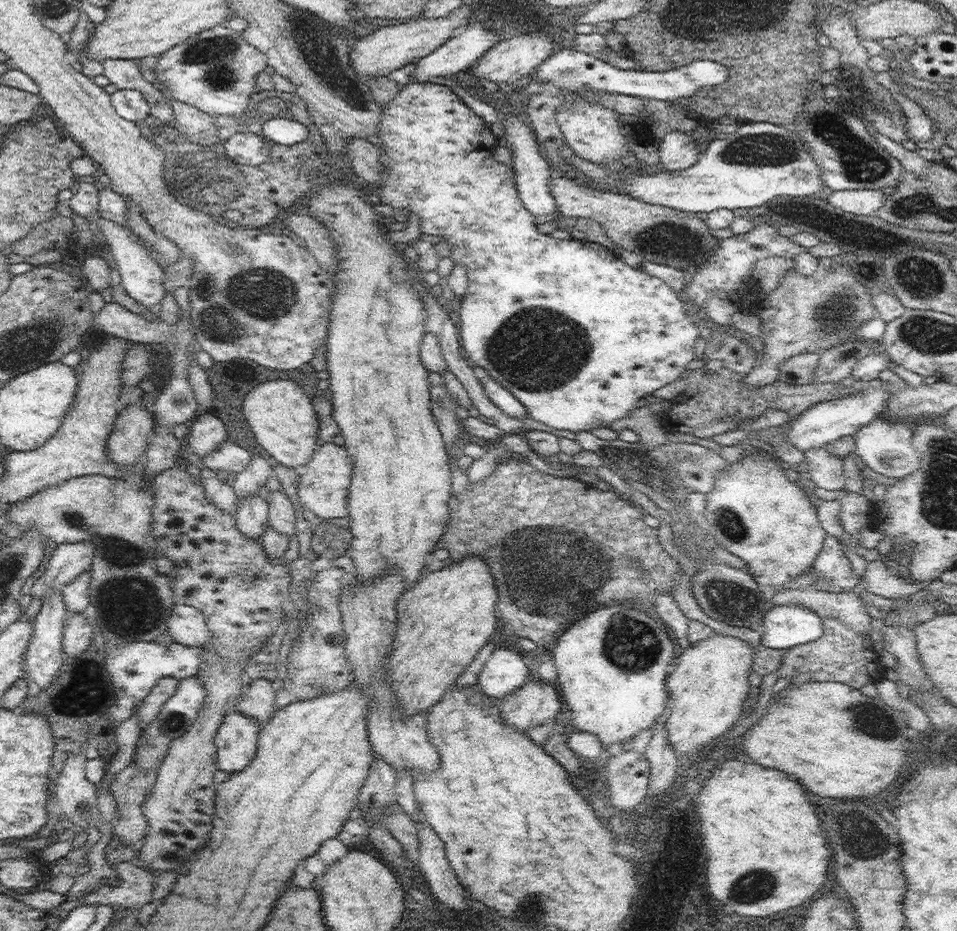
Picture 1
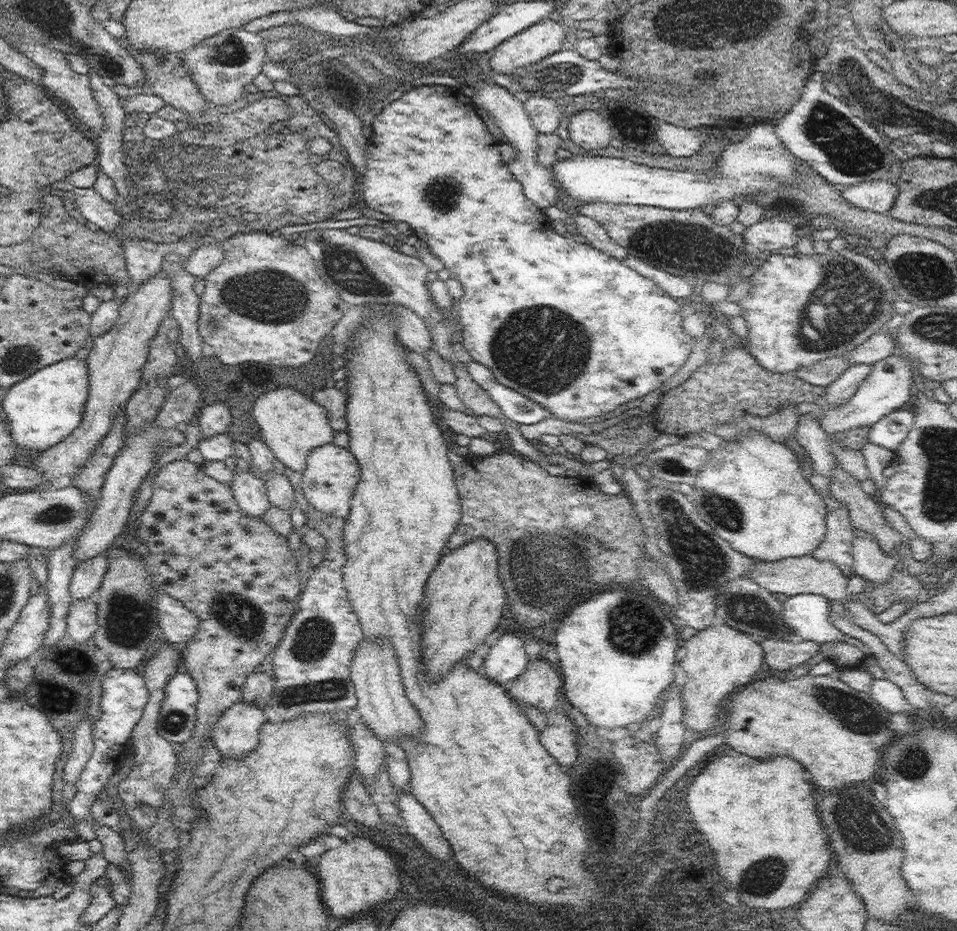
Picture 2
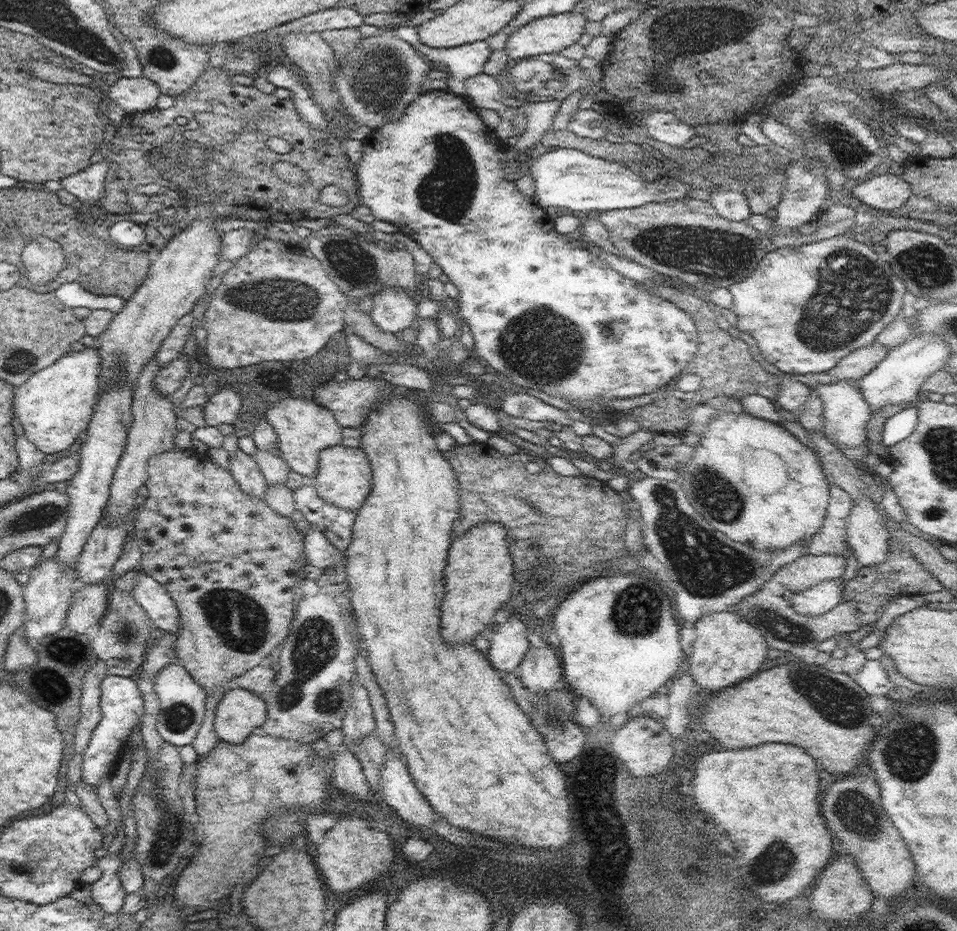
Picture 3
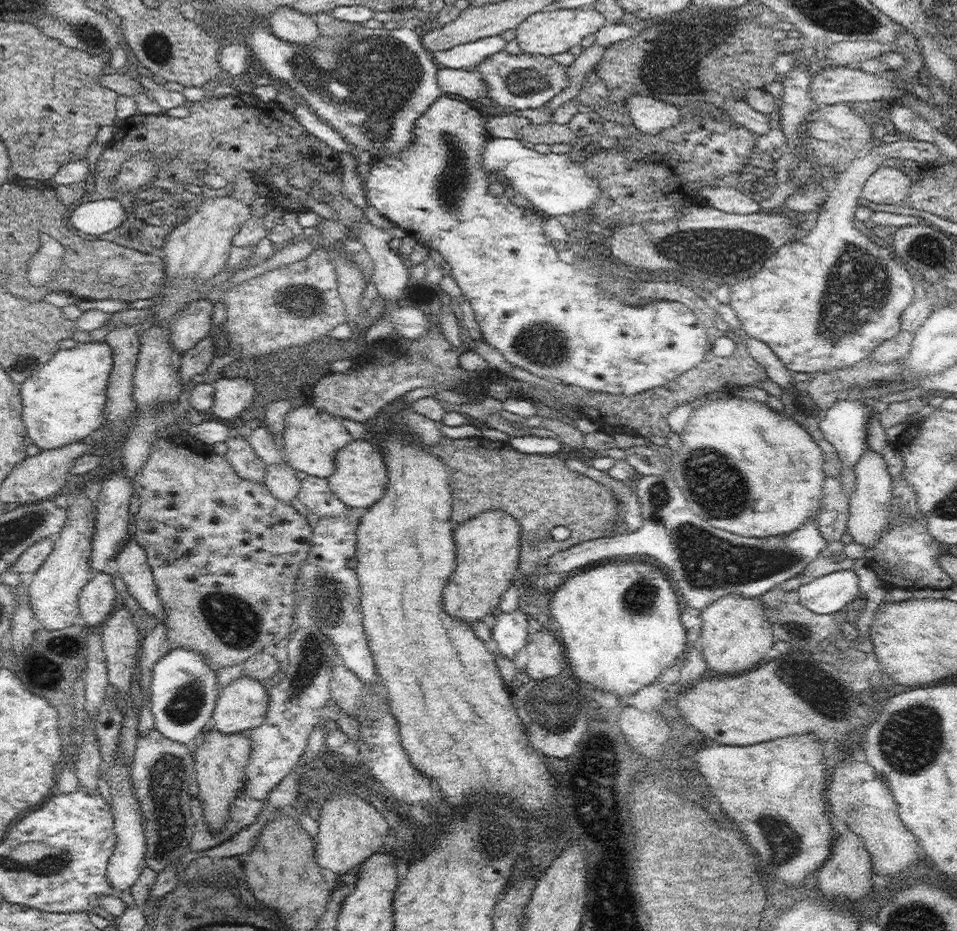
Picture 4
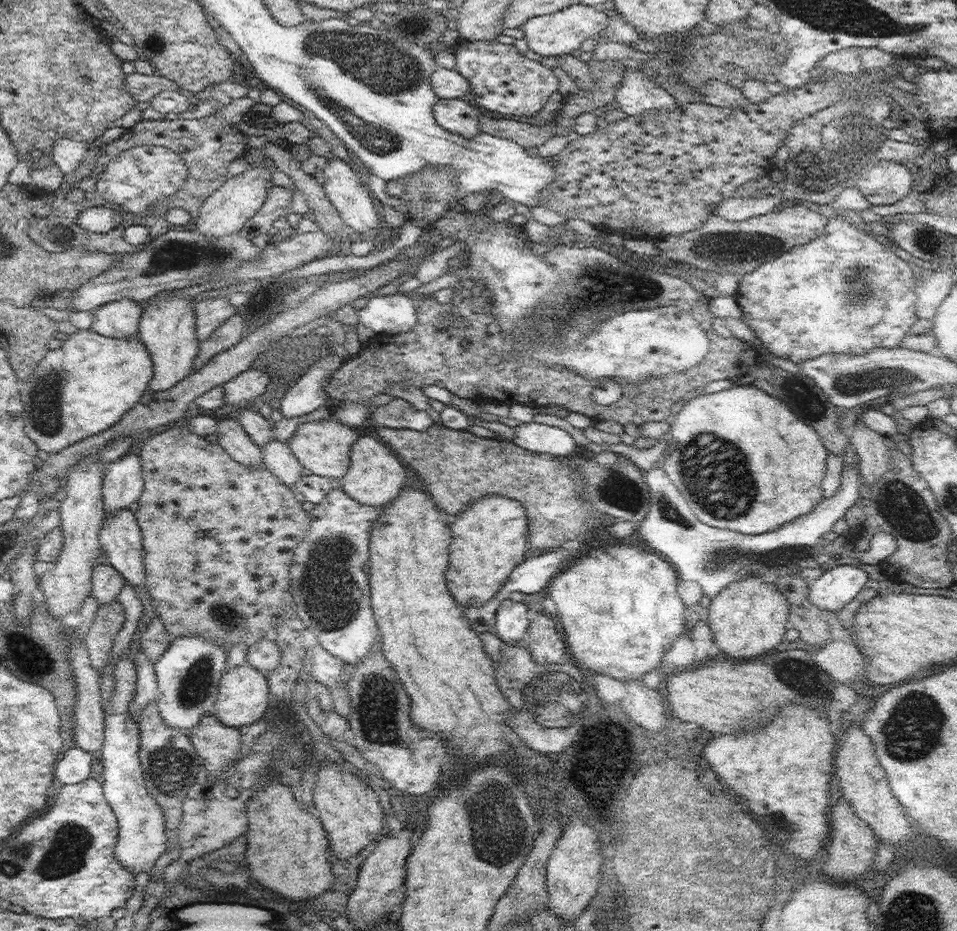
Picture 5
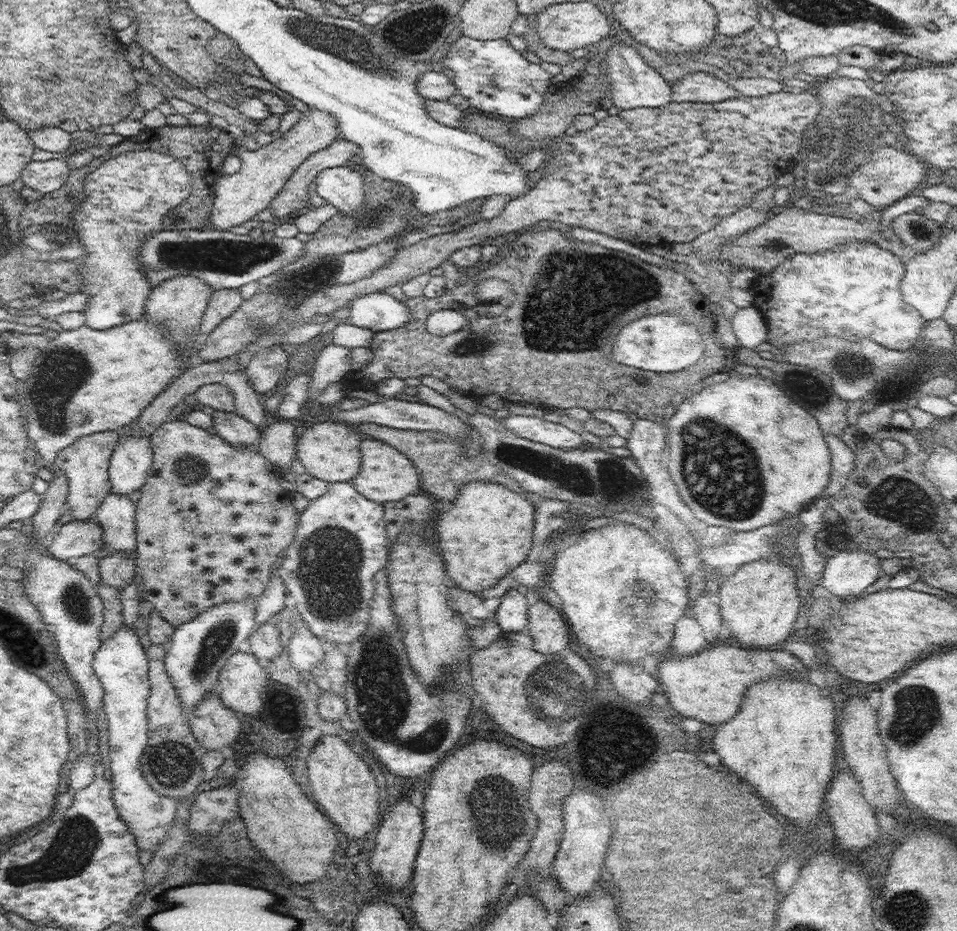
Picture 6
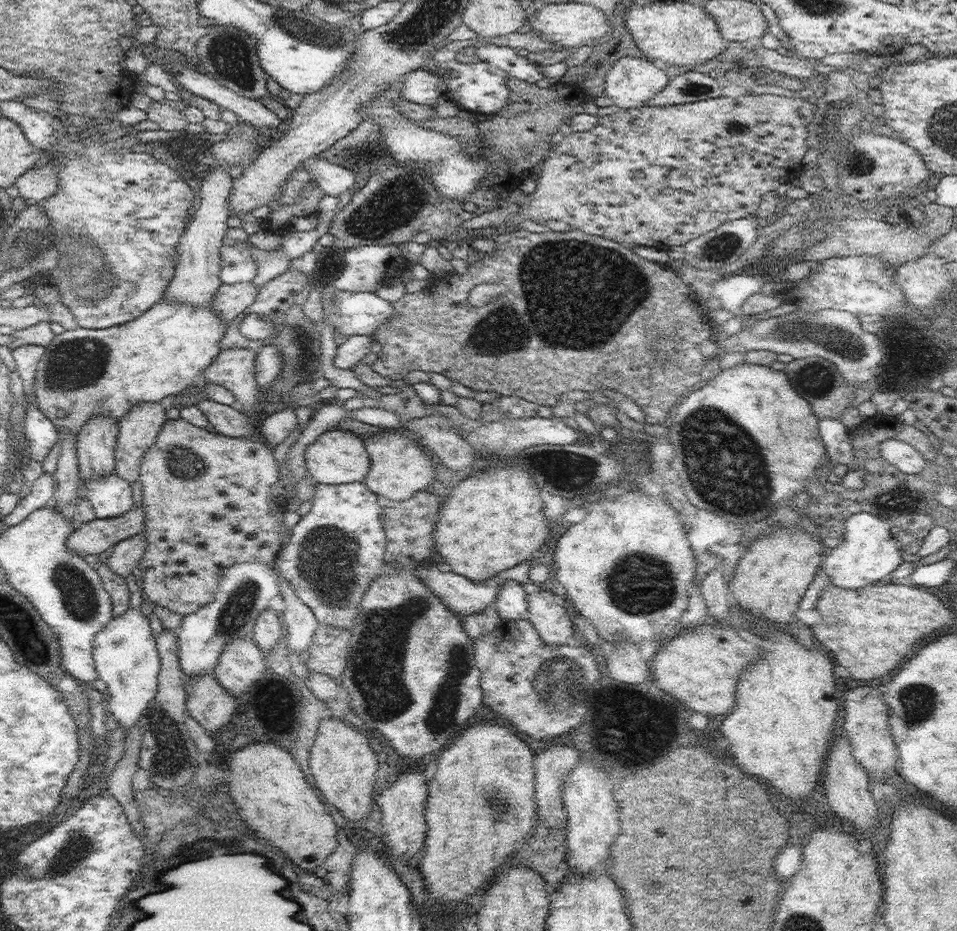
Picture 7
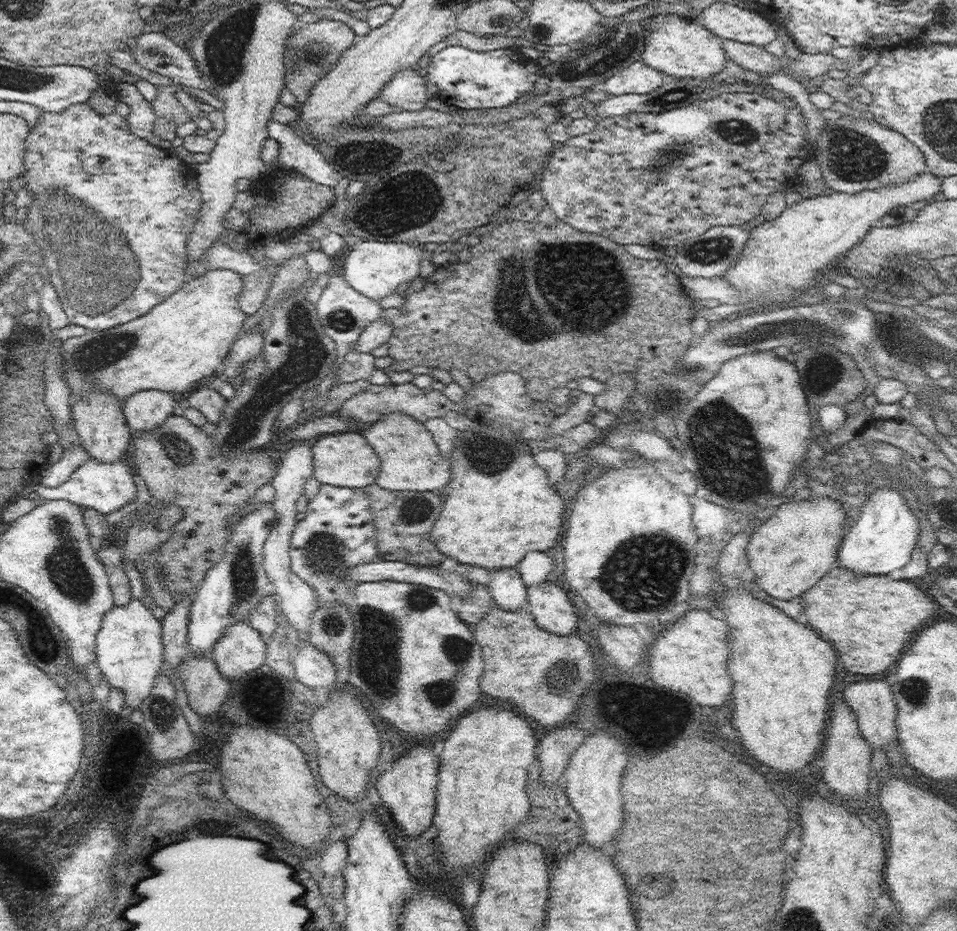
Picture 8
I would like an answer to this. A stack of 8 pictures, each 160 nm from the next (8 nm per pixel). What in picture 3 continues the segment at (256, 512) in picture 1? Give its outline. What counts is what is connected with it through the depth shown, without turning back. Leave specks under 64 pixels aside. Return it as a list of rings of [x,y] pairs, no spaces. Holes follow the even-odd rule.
[[[238,448],[229,460],[229,471],[246,495],[264,499],[269,482],[260,470],[253,455]]]

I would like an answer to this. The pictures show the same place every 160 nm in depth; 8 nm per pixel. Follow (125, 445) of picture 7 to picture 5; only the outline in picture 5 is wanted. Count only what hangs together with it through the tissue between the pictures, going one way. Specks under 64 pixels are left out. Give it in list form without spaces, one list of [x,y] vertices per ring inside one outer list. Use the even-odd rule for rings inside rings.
[[[128,452],[118,460],[108,463],[108,472],[103,474],[102,487],[106,517],[121,508],[128,509],[132,502],[137,502],[144,485],[140,455]]]

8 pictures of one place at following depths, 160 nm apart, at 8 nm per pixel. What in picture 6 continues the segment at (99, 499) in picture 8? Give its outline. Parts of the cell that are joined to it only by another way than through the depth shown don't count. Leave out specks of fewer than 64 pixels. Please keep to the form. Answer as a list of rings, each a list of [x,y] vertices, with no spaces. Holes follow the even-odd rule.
[[[110,491],[100,506],[95,510],[94,520],[98,521],[103,528],[105,534],[104,540],[106,546],[114,548],[116,553],[126,553],[131,557],[136,558],[137,542],[136,542],[136,525],[135,525],[135,510],[136,502],[134,498],[125,494],[116,494]]]

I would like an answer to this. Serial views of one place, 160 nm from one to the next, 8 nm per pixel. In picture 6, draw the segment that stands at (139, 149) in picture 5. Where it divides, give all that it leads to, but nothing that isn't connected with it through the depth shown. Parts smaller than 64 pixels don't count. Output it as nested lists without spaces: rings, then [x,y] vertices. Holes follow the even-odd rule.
[[[151,149],[123,153],[105,161],[86,176],[81,201],[72,203],[69,208],[86,251],[84,258],[80,259],[84,266],[79,270],[79,275],[83,278],[80,290],[89,296],[83,313],[85,324],[90,328],[108,330],[145,315],[145,304],[153,288],[143,275],[144,271],[140,270],[140,247],[155,232],[165,230],[165,216],[191,194],[190,180],[191,175],[181,161]]]

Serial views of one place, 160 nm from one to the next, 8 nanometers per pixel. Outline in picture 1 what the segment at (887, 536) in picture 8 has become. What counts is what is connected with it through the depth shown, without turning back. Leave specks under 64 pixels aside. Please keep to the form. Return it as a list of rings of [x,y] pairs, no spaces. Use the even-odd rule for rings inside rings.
[[[774,606],[762,621],[762,644],[775,649],[788,649],[822,637],[822,617],[804,606]]]

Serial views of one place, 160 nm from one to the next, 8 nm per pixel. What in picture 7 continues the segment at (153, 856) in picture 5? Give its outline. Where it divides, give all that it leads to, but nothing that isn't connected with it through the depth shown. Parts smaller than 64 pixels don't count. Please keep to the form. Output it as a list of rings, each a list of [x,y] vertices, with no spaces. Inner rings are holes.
[[[139,609],[126,610],[96,634],[92,649],[94,668],[98,678],[106,683],[110,695],[108,713],[112,713],[125,730],[138,724],[145,706],[157,693],[161,664],[158,653],[150,622],[146,620],[146,616],[142,616]]]

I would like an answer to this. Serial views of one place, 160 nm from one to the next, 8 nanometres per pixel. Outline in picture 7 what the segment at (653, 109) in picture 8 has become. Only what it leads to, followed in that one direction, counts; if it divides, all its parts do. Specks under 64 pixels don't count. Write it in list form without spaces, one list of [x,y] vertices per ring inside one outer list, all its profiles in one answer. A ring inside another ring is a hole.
[[[690,69],[678,70],[676,78],[669,79],[666,88],[645,102],[648,106],[672,106],[716,98],[722,94],[718,82],[706,74]]]

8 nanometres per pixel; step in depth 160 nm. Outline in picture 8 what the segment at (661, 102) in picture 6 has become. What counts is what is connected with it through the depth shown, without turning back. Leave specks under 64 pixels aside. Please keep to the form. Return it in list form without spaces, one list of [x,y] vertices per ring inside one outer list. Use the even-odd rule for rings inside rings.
[[[640,60],[605,80],[604,91],[611,95],[649,93],[662,86],[663,75],[659,70]]]

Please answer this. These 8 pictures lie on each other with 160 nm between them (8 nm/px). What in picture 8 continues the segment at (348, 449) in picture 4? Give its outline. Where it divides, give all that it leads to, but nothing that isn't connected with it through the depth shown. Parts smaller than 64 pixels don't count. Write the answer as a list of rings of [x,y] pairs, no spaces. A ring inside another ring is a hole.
[[[393,412],[364,428],[368,444],[381,460],[378,486],[391,491],[434,491],[450,482],[451,462],[440,452],[431,432],[403,412]]]

